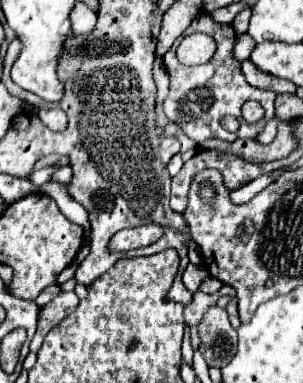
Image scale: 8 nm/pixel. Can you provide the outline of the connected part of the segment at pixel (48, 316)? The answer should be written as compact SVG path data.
M62 292L62 296L56 296L50 304L46 304L40 312L40 320L38 320L37 330L30 342L30 351L38 352L42 346L44 336L56 326L60 324L70 312L76 310L78 306L78 296L76 292Z

